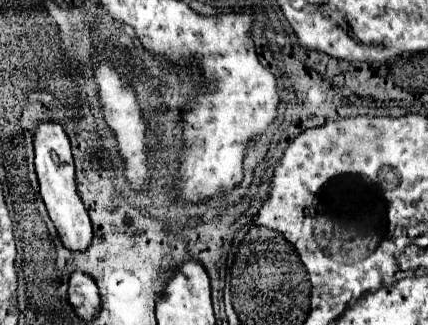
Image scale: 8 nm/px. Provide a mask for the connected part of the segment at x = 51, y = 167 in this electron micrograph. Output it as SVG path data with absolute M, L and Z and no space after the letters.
M41 121L35 125L33 131L33 147L35 147L35 169L39 179L39 193L45 201L45 207L49 211L51 221L57 227L57 233L65 247L69 249L85 249L93 239L91 219L87 215L87 209L83 207L81 195L77 191L75 183L75 163L71 155L71 143L67 139L65 129L55 121Z

